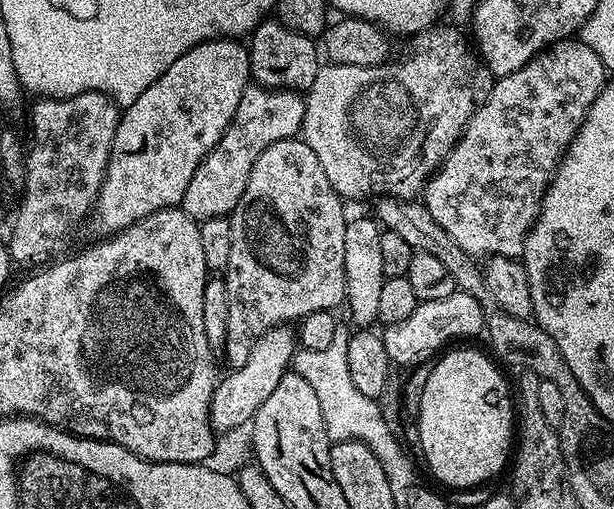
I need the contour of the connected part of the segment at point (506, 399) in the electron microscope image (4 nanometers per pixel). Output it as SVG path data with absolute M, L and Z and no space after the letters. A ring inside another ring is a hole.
M454 348L447 350L452 352L444 351L431 364L429 382L425 382L425 390L421 390L417 448L423 451L428 470L441 483L454 490L468 490L486 485L486 480L493 479L503 467L508 467L513 452L513 392L507 389L507 380L499 373L500 365L486 351Z

